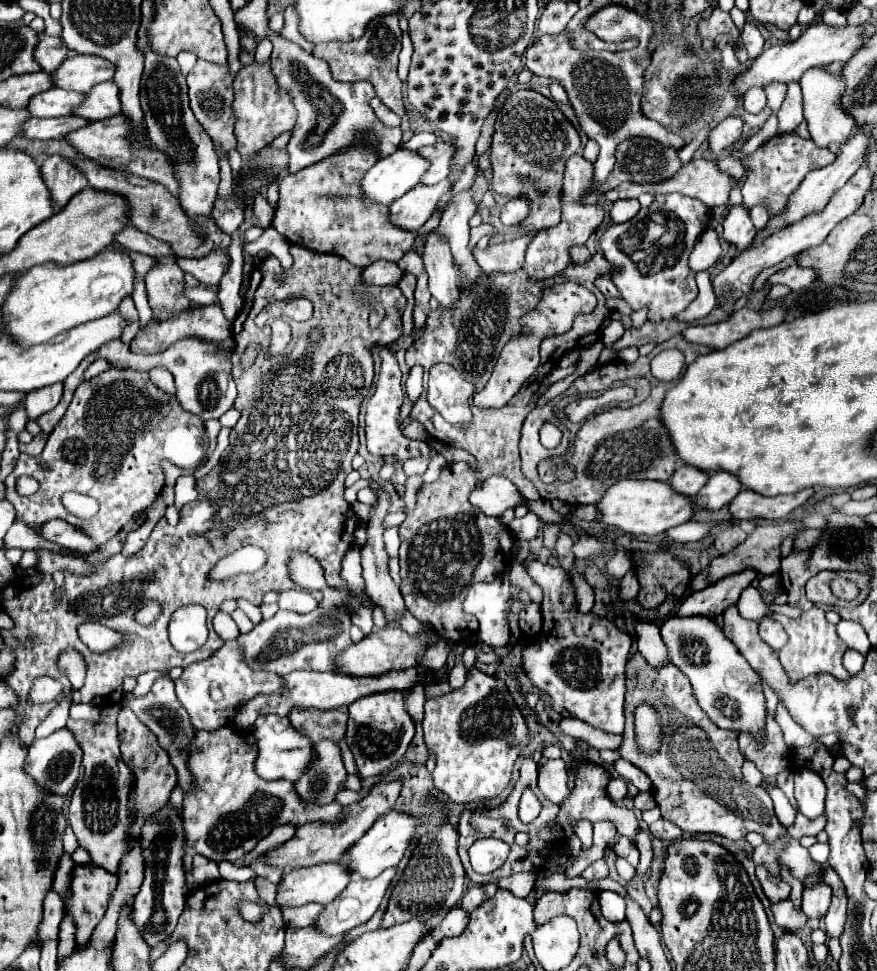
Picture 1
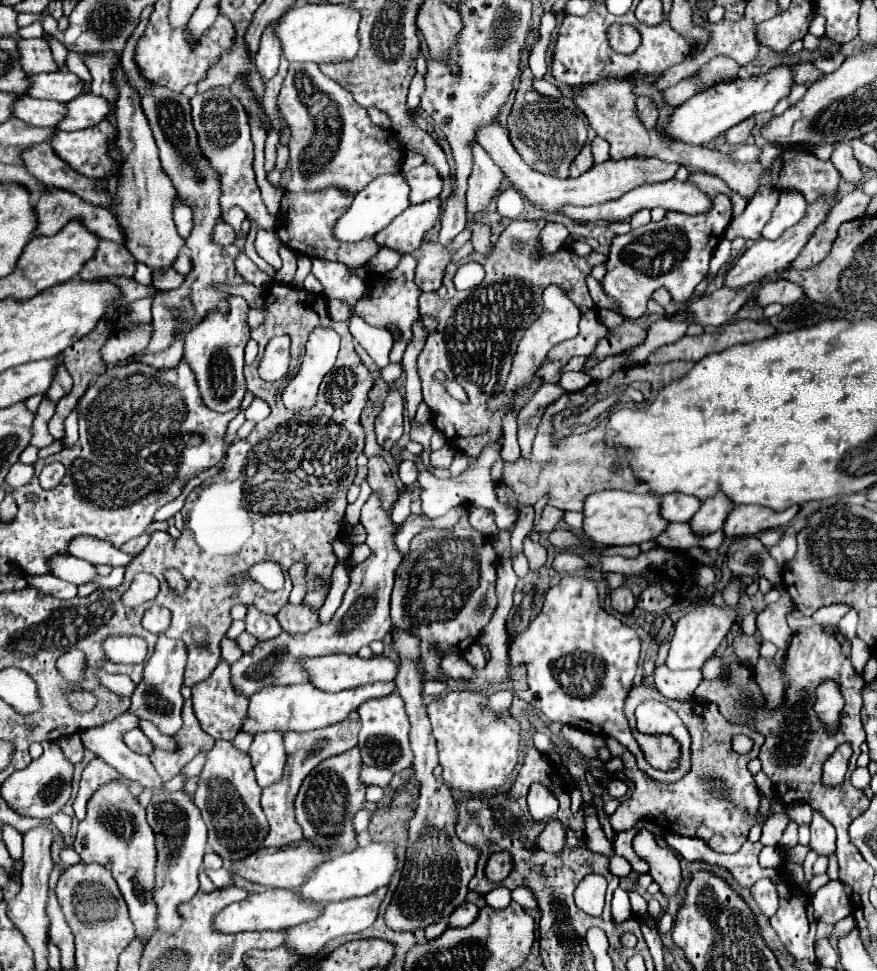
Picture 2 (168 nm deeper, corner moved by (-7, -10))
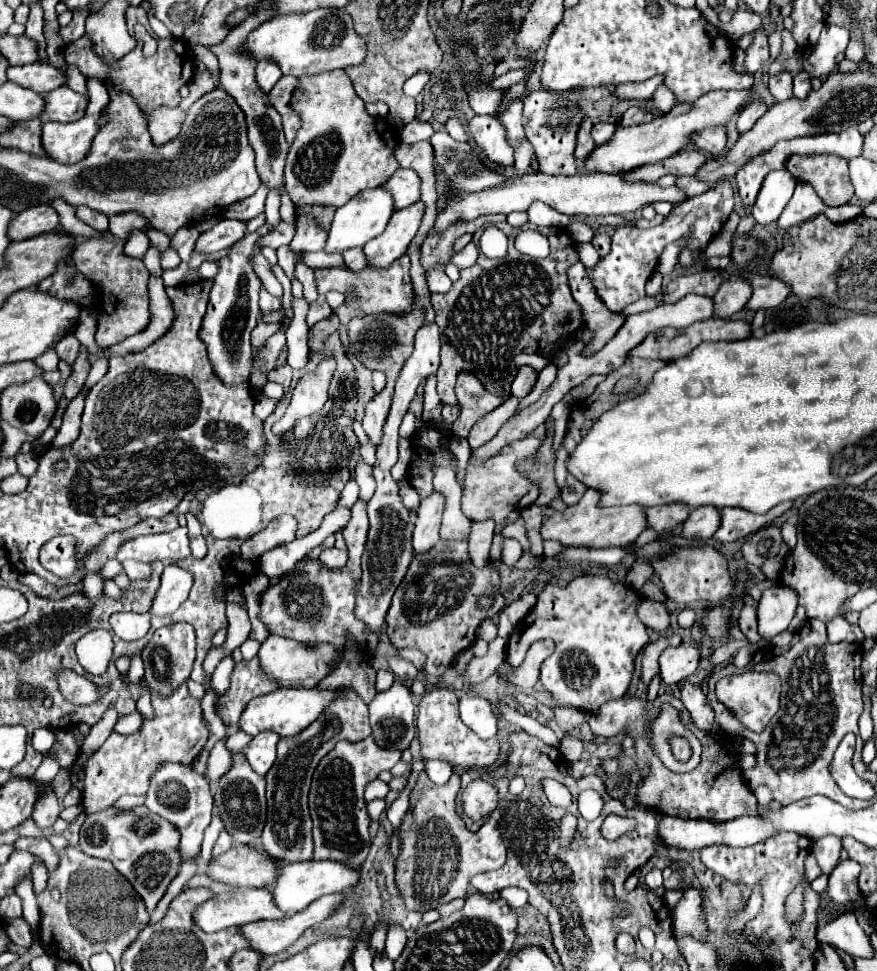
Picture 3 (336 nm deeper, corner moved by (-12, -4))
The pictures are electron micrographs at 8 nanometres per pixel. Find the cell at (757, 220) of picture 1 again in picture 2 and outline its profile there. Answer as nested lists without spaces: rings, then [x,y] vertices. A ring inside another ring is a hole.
[[[782,191],[780,201],[772,213],[772,219],[768,221],[768,225],[762,231],[762,237],[778,239],[786,229],[800,223],[802,221],[800,219],[800,199],[804,197],[798,191]]]

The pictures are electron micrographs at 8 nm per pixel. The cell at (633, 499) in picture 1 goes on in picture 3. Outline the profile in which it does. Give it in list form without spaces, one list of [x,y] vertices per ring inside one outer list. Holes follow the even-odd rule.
[[[587,489],[583,499],[577,505],[567,507],[565,511],[553,513],[541,527],[543,539],[555,539],[563,545],[571,547],[621,547],[633,543],[647,527],[649,521],[645,517],[645,507],[627,505],[627,507],[601,507],[601,493],[597,489]]]

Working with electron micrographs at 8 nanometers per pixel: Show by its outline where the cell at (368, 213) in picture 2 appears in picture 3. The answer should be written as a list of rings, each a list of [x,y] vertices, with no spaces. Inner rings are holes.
[[[375,187],[375,189],[361,191],[359,195],[355,195],[355,199],[351,199],[347,205],[343,205],[335,211],[335,219],[333,219],[331,229],[329,229],[325,251],[343,253],[345,249],[351,249],[351,247],[363,247],[369,239],[383,233],[383,229],[387,227],[393,211],[395,211],[393,195],[385,187]]]

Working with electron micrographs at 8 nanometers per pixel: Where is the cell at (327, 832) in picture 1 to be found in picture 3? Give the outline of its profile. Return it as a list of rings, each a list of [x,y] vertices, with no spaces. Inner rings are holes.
[[[233,845],[209,863],[209,875],[233,887],[271,889],[279,877],[279,867],[281,861],[275,861],[257,845]]]

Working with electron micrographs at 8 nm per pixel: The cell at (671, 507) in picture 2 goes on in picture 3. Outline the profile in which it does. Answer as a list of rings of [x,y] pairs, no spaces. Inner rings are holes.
[[[683,503],[659,505],[659,507],[647,509],[645,513],[647,513],[647,519],[655,531],[667,531],[667,529],[675,529],[679,523],[687,521],[689,507]]]

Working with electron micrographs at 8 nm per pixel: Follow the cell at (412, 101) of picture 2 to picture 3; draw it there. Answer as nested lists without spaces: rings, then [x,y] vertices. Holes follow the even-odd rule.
[[[415,119],[411,123],[407,123],[401,131],[401,141],[403,143],[413,143],[413,141],[421,141],[421,139],[429,139],[433,135],[433,127],[427,121]]]

